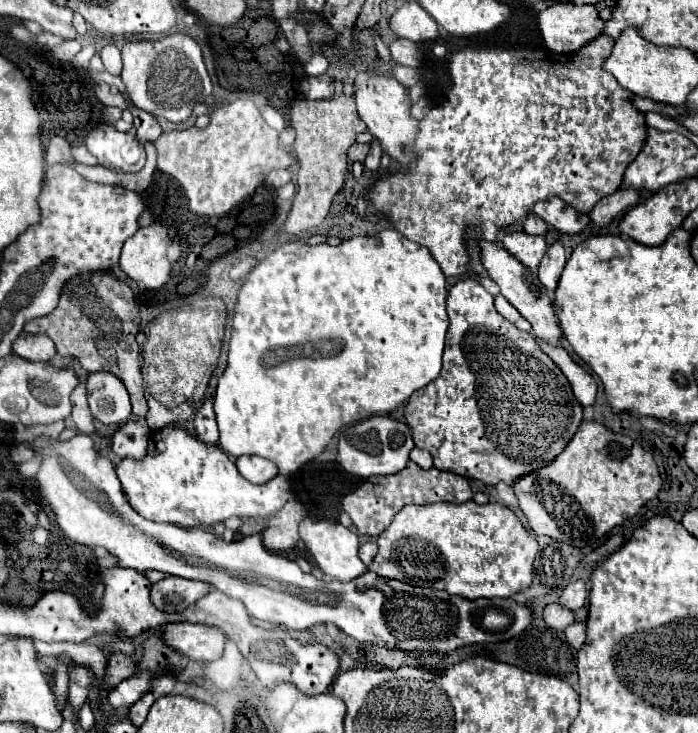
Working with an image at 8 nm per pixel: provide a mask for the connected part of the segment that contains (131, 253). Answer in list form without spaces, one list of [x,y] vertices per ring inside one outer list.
[[[153,222],[127,238],[121,250],[119,266],[135,282],[149,290],[161,288],[171,272],[167,260],[167,228]]]

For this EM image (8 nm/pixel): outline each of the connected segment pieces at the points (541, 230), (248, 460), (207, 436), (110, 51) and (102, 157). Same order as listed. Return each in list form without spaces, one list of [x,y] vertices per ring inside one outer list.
[[[533,212],[527,216],[527,220],[525,220],[525,232],[527,234],[533,234],[533,236],[547,236],[547,224],[541,220],[541,218],[537,218]]]
[[[239,456],[235,464],[241,476],[253,484],[265,484],[277,476],[277,466],[261,456]]]
[[[205,400],[203,406],[197,410],[195,414],[195,432],[197,438],[205,444],[217,444],[219,438],[219,430],[217,430],[217,422],[215,422],[215,412],[213,412],[213,400]]]
[[[113,44],[103,46],[103,50],[101,50],[101,60],[103,60],[105,70],[107,70],[109,74],[115,74],[115,76],[121,74],[121,52],[119,52],[117,46],[113,46]]]
[[[111,124],[93,128],[85,146],[99,160],[99,164],[109,170],[139,172],[145,166],[143,144],[131,132],[113,130]]]

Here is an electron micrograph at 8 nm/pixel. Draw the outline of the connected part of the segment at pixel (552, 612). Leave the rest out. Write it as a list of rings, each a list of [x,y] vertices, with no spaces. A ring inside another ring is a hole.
[[[547,604],[543,610],[543,618],[547,626],[555,630],[565,630],[569,624],[573,624],[573,612],[561,608],[559,604]]]

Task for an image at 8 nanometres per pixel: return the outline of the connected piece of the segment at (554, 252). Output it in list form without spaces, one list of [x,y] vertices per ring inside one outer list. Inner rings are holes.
[[[555,242],[553,246],[547,248],[547,254],[541,260],[541,264],[539,264],[539,280],[541,280],[541,284],[547,288],[547,292],[551,296],[557,290],[557,282],[561,278],[561,272],[565,268],[565,262],[567,262],[567,258],[565,258],[563,244]]]

